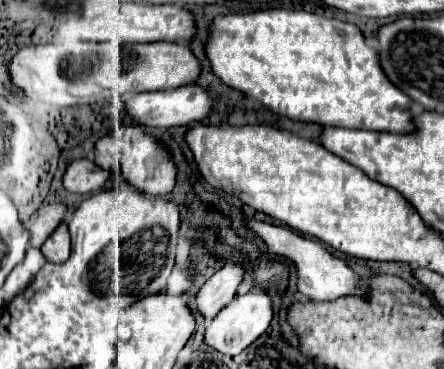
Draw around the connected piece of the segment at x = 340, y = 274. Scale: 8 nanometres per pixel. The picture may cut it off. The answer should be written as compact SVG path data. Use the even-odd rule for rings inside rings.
M256 219L248 221L248 229L264 241L264 245L268 247L272 255L284 257L296 265L296 271L298 271L296 287L298 291L302 291L304 297L316 299L316 301L328 301L328 299L338 299L342 295L366 295L368 293L368 287L358 281L358 275L346 265L346 261L330 255L330 251L324 249L320 241L310 239L310 237L300 237L296 235L296 231L288 227L278 227L278 225L256 221Z

